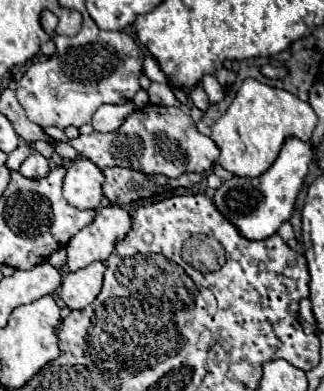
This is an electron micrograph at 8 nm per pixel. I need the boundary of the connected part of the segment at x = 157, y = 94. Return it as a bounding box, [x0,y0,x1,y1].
[148,82,180,106]

